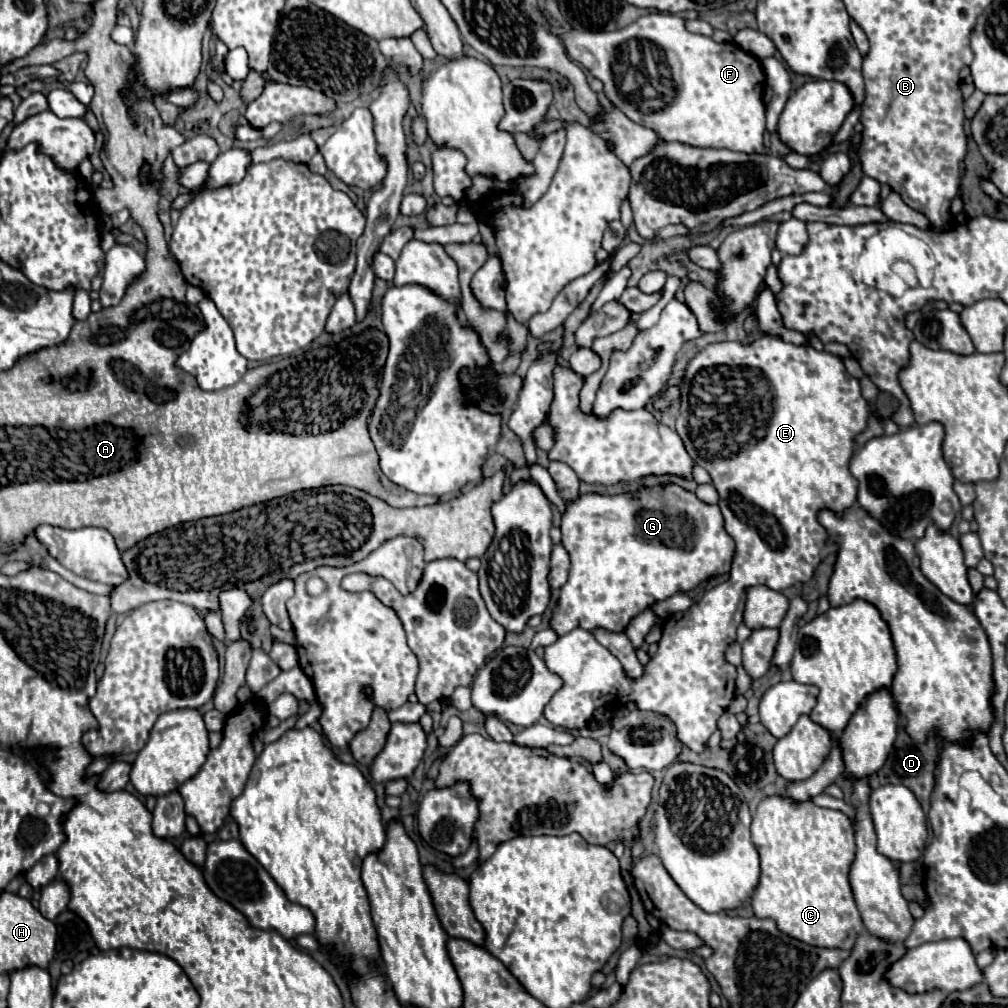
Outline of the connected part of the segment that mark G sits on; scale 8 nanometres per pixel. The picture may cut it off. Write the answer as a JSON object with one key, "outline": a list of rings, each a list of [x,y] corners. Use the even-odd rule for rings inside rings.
{"outline":[[[674,483],[642,487],[636,493],[580,495],[566,507],[560,529],[562,545],[570,555],[570,573],[566,585],[560,587],[550,619],[550,629],[558,635],[576,627],[588,629],[590,633],[598,627],[622,633],[640,611],[652,607],[656,601],[664,601],[676,593],[686,593],[712,577],[726,575],[732,557],[736,555],[736,545],[724,531],[724,519],[718,505],[708,505],[700,501],[696,493]]]}

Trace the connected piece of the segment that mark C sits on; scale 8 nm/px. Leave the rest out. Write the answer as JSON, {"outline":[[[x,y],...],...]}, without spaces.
{"outline":[[[772,795],[760,801],[758,811],[752,817],[752,843],[760,853],[762,871],[758,887],[752,895],[754,915],[776,921],[776,927],[782,933],[788,933],[788,937],[806,945],[852,949],[858,935],[864,933],[864,925],[848,883],[848,871],[856,853],[852,821],[844,813],[818,807],[812,801],[794,805],[788,799]]]}

